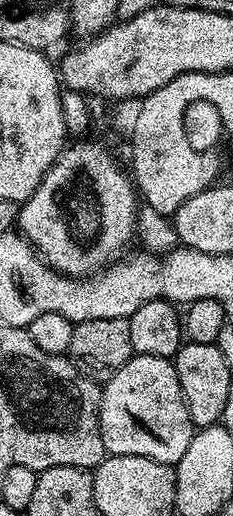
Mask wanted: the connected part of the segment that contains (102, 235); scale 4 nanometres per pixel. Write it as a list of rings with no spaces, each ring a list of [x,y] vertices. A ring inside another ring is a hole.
[[[77,140],[74,144],[66,145],[61,151],[61,155],[55,160],[55,164],[43,176],[43,180],[39,184],[39,188],[35,188],[35,192],[28,200],[20,203],[19,213],[17,215],[17,226],[20,233],[25,235],[25,239],[37,250],[37,253],[45,259],[48,266],[53,267],[60,274],[69,274],[72,278],[88,278],[90,274],[96,274],[97,271],[105,269],[118,256],[124,255],[130,249],[129,241],[134,241],[135,231],[138,224],[139,195],[135,189],[135,183],[128,173],[121,171],[119,163],[113,159],[113,154],[101,142],[85,142],[89,140]]]

